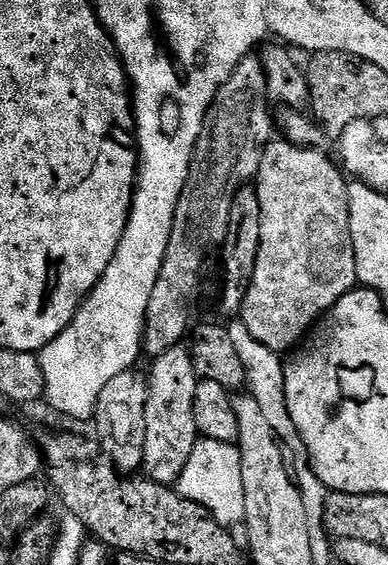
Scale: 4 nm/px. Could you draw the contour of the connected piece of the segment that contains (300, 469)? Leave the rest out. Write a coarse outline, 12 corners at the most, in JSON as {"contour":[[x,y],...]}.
{"contour":[[230,322],[248,394],[287,452],[307,525],[321,523],[331,492],[309,466],[287,409],[285,363]]}

